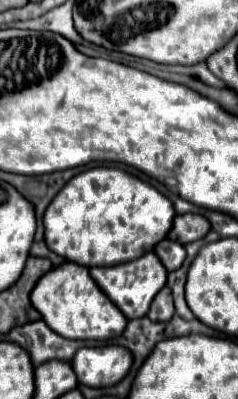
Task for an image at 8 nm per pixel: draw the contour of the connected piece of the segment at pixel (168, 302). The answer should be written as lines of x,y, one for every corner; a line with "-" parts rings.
163,287
161,293
155,295
155,301
151,303
151,309
149,309
147,317
151,321
169,321
173,315
175,315
175,307
173,307
171,289

